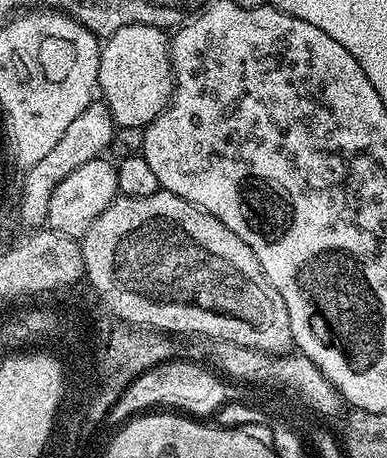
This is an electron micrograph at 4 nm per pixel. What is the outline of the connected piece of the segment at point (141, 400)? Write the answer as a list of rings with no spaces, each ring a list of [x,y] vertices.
[[[175,358],[158,364],[140,374],[111,408],[109,423],[121,426],[127,420],[147,410],[173,410],[178,414],[189,414],[194,418],[210,418],[228,400],[227,381],[205,363],[193,364],[190,360]]]

